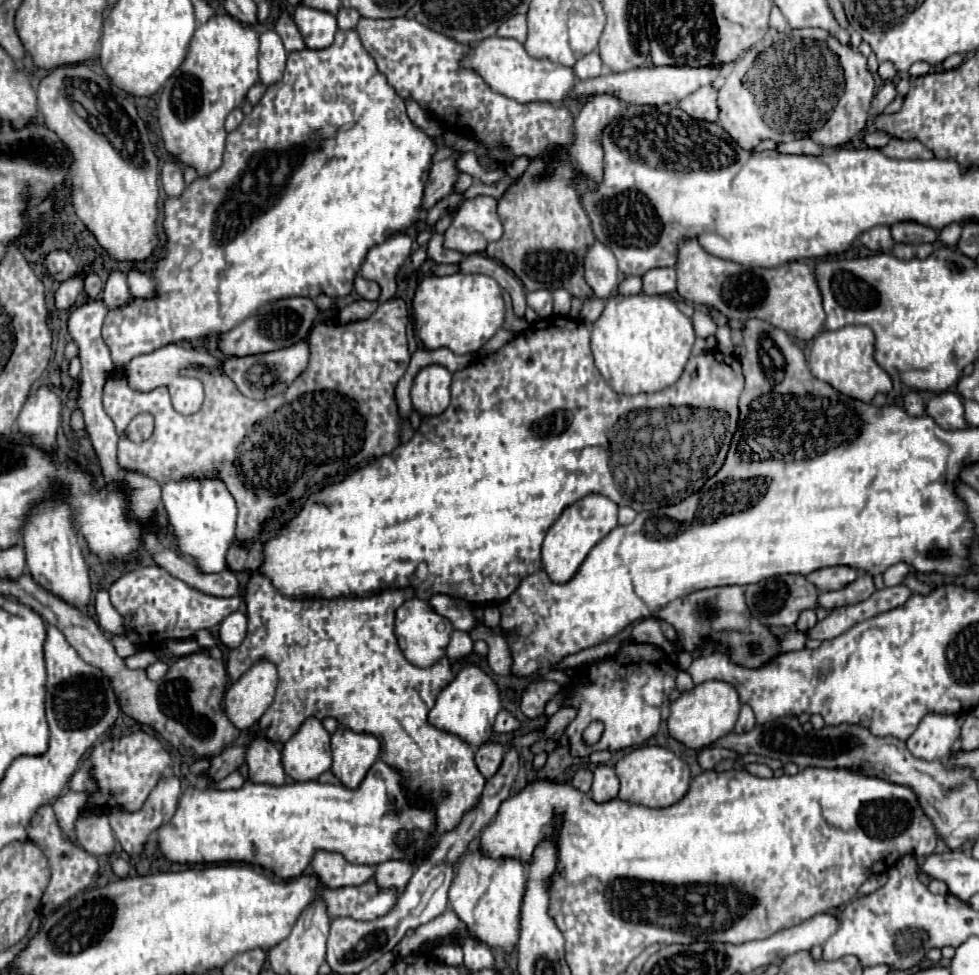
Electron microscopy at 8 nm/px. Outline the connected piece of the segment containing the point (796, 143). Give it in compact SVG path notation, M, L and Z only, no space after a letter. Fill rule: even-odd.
M801 138L801 140L791 140L791 142L781 142L781 144L777 144L777 152L781 152L781 154L819 156L823 150L821 150L821 146L815 144L811 138Z

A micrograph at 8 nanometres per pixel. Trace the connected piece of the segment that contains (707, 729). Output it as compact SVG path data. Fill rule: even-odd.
M703 682L697 684L693 690L683 692L673 704L671 704L671 714L667 720L669 734L683 742L687 748L701 750L705 746L711 746L725 734L729 734L737 722L739 716L739 696L733 686L727 682Z

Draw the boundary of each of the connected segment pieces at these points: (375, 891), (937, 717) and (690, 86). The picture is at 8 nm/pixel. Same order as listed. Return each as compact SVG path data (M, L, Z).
M375 880L361 886L329 890L323 886L321 898L327 904L329 916L351 916L355 920L375 920L385 916L397 902L395 890L379 890Z
M929 712L907 740L913 756L923 760L943 760L949 756L953 742L959 738L963 714L937 714Z
M723 64L721 66L697 66L697 68L695 66L635 68L623 74L605 74L605 76L597 76L589 80L579 80L573 86L571 96L575 96L577 100L585 100L589 98L589 94L617 94L617 98L621 98L627 104L649 104L649 106L671 104L675 106L679 100L695 92L699 86L711 84L721 74L721 70L723 70Z

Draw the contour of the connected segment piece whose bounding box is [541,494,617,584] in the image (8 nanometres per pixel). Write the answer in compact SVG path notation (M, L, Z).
M589 494L587 498L567 506L559 520L549 528L541 548L541 562L549 580L555 584L567 584L577 574L593 546L599 544L613 528L617 528L617 504L605 496Z

